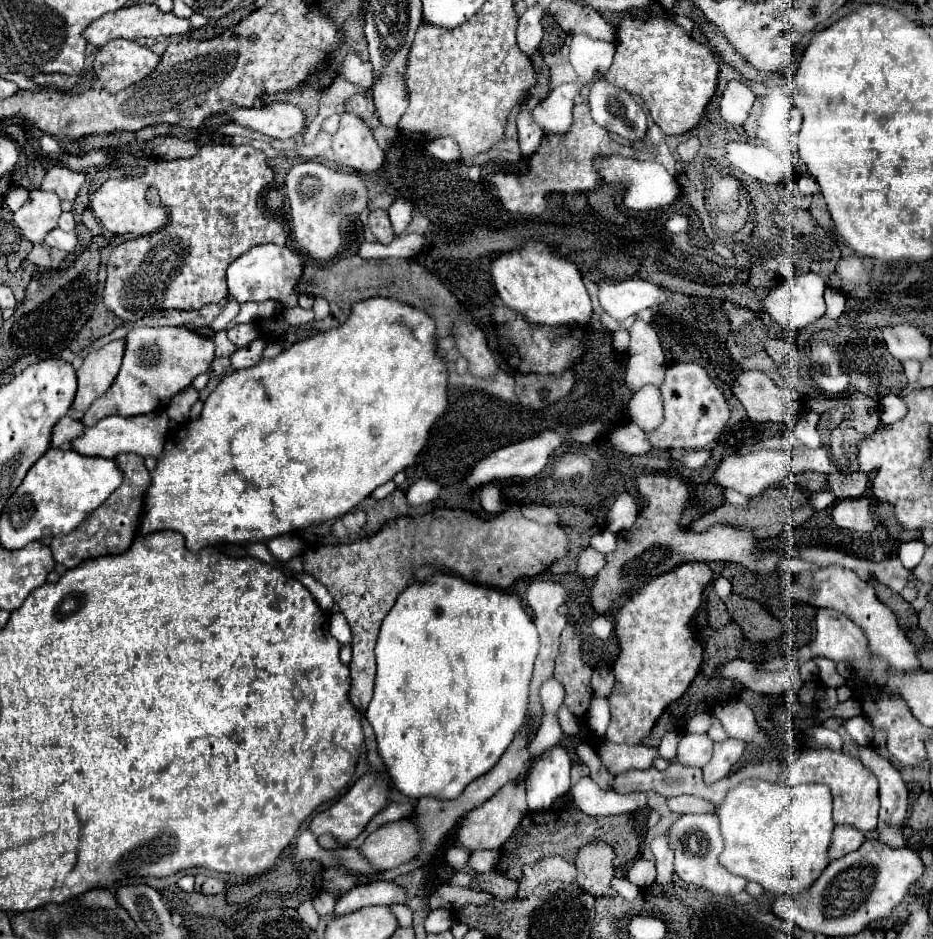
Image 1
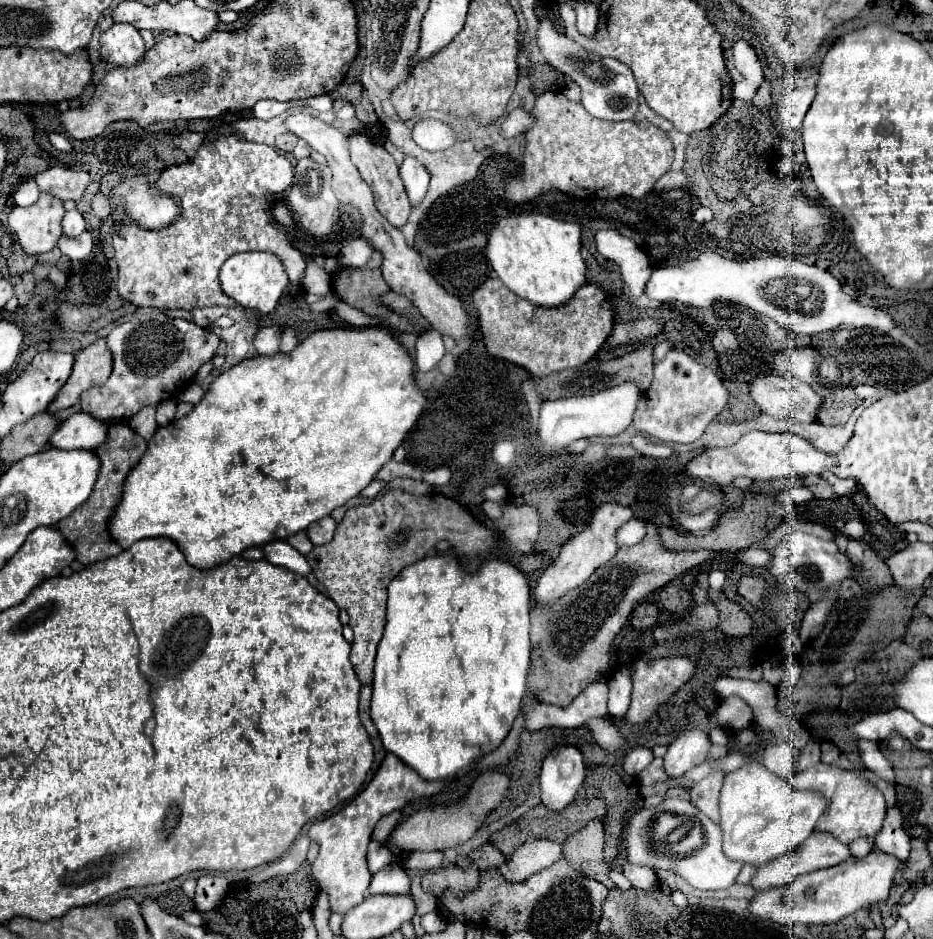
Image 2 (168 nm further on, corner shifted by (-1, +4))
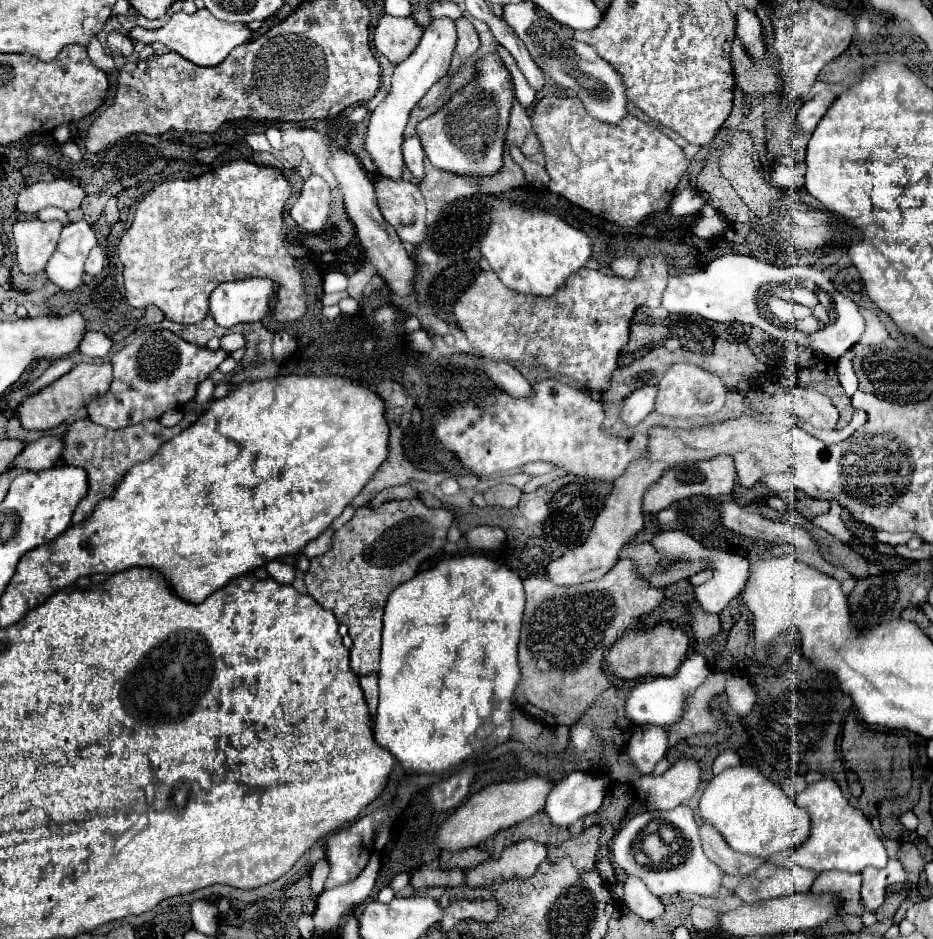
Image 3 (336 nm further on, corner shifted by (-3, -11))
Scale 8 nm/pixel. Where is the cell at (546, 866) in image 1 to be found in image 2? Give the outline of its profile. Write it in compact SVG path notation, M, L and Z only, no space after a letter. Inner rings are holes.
M532 839L518 845L506 863L496 867L508 881L524 881L526 877L546 869L548 865L562 859L562 845L550 839Z

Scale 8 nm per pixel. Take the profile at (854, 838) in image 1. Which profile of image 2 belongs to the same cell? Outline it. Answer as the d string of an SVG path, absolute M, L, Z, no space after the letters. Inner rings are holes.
M812 833L804 845L800 845L798 849L794 849L794 853L786 853L784 857L780 859L774 859L762 867L756 869L756 875L752 877L750 885L756 889L756 891L764 891L764 889L770 889L770 887L780 887L780 885L788 885L790 881L794 881L796 877L800 875L806 875L806 873L812 873L812 871L818 871L818 869L826 869L826 867L834 867L834 865L840 865L842 861L850 859L850 851L848 851L848 845L840 843L836 837L828 835L828 833Z

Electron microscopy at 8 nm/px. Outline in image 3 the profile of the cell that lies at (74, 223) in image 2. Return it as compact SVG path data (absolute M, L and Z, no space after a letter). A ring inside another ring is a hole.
M80 220L64 226L60 242L48 260L46 274L62 290L74 290L82 282L84 260L96 246L96 236L88 222Z

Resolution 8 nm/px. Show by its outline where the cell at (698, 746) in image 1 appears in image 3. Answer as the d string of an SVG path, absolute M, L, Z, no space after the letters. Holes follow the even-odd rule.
M680 758L662 776L644 776L636 788L640 796L648 796L656 810L672 810L686 802L700 784L700 764L694 758Z

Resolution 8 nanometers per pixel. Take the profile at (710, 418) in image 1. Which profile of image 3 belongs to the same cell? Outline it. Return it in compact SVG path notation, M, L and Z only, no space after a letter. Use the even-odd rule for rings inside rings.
M674 364L660 378L654 412L662 414L666 418L688 418L688 420L712 416L722 410L724 400L726 400L726 392L728 392L726 386L722 384L722 380L716 374L706 372L706 370L692 366L692 364Z

